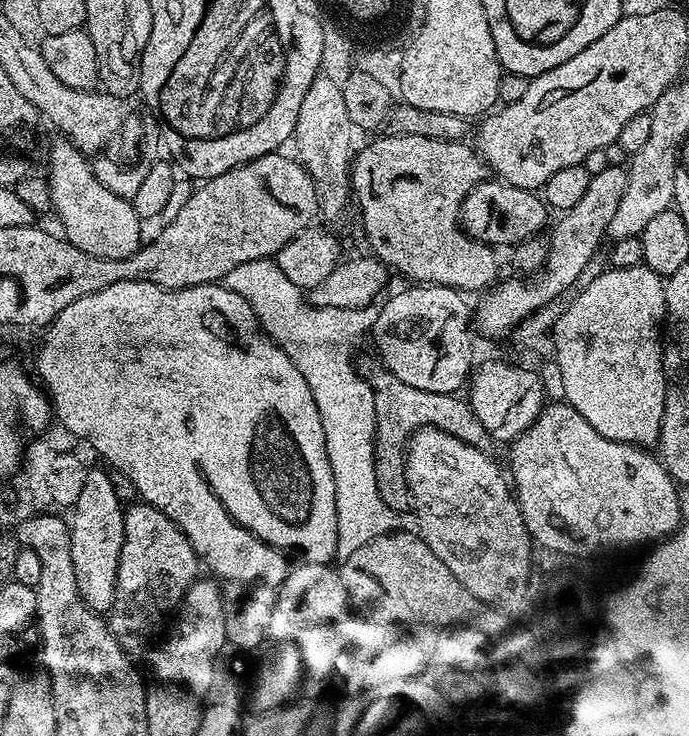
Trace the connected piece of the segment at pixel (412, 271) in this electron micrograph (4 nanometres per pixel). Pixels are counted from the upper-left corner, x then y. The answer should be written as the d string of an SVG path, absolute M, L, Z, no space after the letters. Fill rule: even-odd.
M384 134L381 140L372 140L364 149L355 153L351 161L351 191L354 193L354 200L360 203L360 216L364 219L364 232L368 235L368 244L371 251L383 264L387 264L393 273L401 272L404 276L409 276L409 281L419 282L420 284L441 284L447 288L457 289L465 294L483 293L485 290L497 283L496 276L496 256L489 245L480 240L473 240L464 231L460 223L460 205L463 204L466 194L476 184L481 184L489 175L490 169L484 163L484 159L476 151L471 143L459 140L439 140L438 138L422 138L421 136L399 136Z

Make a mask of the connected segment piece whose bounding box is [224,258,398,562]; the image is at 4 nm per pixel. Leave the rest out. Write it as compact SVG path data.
M270 258L234 267L225 276L224 285L246 298L260 328L298 366L314 394L314 406L318 406L322 418L326 458L330 458L334 474L334 502L338 510L336 560L343 562L366 542L398 528L398 513L382 502L374 478L374 390L352 361L356 347L371 333L380 309L375 303L365 308L315 308L308 303L305 289L294 286Z

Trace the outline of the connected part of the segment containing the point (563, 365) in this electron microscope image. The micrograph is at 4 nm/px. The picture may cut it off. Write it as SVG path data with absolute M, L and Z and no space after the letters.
M643 266L639 268L609 267L607 271L599 274L598 278L590 283L590 286L573 295L572 305L569 303L565 307L564 313L558 318L558 322L552 328L556 364L560 367L560 384L564 387L563 399L571 408L578 410L578 414L582 414L582 418L586 418L586 422L590 422L590 426L594 426L594 430L598 430L598 434L602 434L606 438L617 440L623 444L652 446L660 439L662 414L666 406L666 390L668 389L666 374L664 373L664 346L662 343L662 321L666 316L664 285L665 281L658 274L654 274L654 270Z

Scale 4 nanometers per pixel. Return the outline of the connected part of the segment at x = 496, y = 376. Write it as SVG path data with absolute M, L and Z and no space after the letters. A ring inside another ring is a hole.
M488 360L485 364L475 365L466 384L466 399L478 422L486 426L496 442L516 440L538 418L546 403L539 374L516 364L507 364L504 360Z

